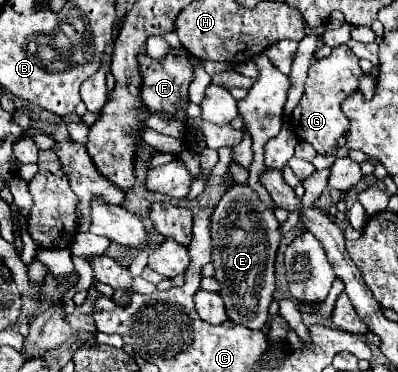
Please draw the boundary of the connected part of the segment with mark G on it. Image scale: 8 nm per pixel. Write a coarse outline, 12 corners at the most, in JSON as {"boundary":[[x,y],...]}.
{"boundary":[[349,46],[309,66],[291,128],[317,154],[349,132],[341,100],[365,72]]}

